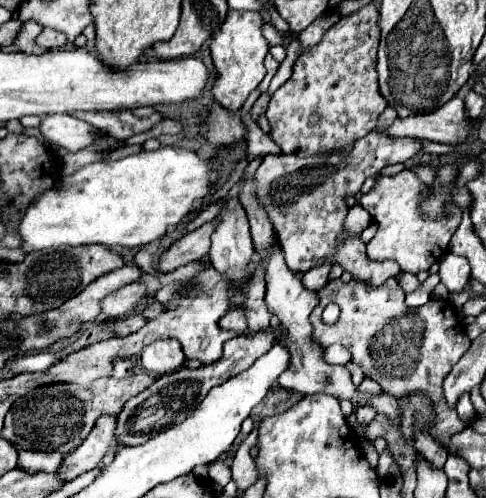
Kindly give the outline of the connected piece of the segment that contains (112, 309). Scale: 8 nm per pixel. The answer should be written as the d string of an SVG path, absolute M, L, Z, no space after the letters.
M132 282L128 286L124 286L124 290L118 290L116 294L110 294L108 298L104 298L102 316L106 316L106 318L120 318L124 314L130 314L146 298L148 298L146 284L144 282Z

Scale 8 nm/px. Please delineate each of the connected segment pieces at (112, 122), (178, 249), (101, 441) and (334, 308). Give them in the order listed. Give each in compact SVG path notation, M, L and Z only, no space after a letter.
M120 110L120 112L84 112L84 120L114 138L126 140L140 132L152 130L156 124L162 122L162 116L156 112L148 118L136 118L130 110Z
M218 218L202 224L200 228L196 228L194 232L182 236L176 244L172 244L172 248L168 252L164 252L160 256L160 270L162 272L172 272L188 262L196 262L200 258L204 258L210 252L210 236L216 230L216 226L220 224Z
M100 418L92 434L66 458L64 466L60 466L58 472L64 482L100 466L110 446L116 446L116 450L122 448L122 442L116 436L116 418Z
M328 304L328 306L324 308L324 314L322 314L324 324L332 326L338 318L340 318L340 306L338 306L338 304Z

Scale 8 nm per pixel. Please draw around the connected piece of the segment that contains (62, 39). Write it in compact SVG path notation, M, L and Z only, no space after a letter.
M44 28L42 34L36 38L36 42L48 50L52 48L64 48L68 44L68 36L64 32L52 30L52 28Z

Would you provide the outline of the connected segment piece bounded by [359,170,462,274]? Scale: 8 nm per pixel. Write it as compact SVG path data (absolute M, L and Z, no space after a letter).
M402 170L396 176L380 176L374 188L362 195L360 204L378 222L374 238L366 245L366 253L371 260L394 260L402 272L418 274L428 270L434 262L438 262L438 258L446 254L448 242L462 220L462 210L456 204L450 204L446 218L422 218L418 212L418 200L426 192L428 188L414 172Z

